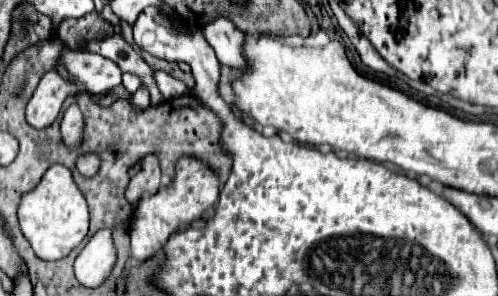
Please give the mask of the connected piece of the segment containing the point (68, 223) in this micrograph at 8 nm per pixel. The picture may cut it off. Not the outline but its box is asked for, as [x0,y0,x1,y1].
[19,165,89,261]

